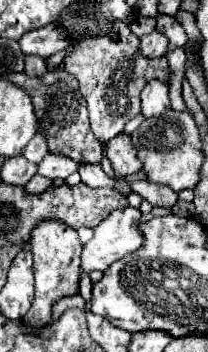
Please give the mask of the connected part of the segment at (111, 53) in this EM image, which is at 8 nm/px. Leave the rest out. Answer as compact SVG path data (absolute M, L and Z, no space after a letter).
M116 21L110 33L82 39L76 51L64 59L66 73L74 75L80 83L80 93L88 105L92 131L102 143L122 133L124 125L140 113L140 91L148 81L160 79L170 85L172 71L166 57L142 57L142 53L138 53L138 41L140 39L132 35L124 21Z

